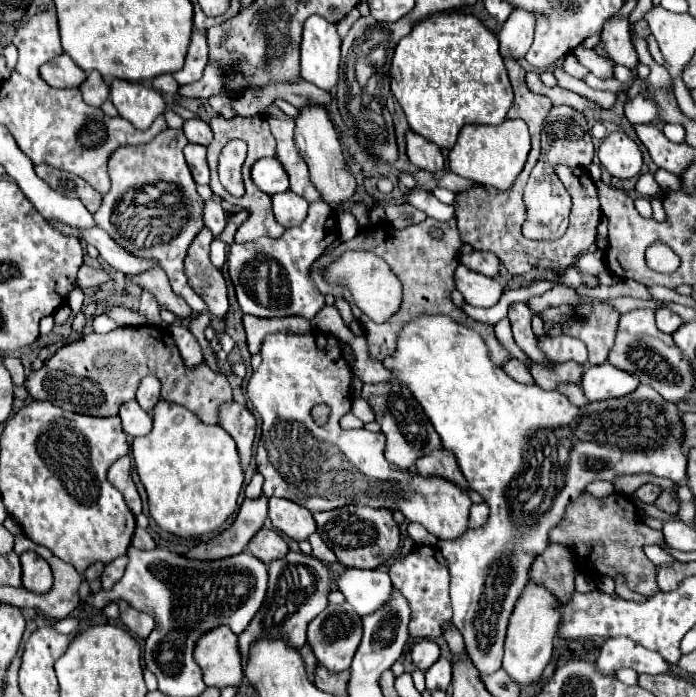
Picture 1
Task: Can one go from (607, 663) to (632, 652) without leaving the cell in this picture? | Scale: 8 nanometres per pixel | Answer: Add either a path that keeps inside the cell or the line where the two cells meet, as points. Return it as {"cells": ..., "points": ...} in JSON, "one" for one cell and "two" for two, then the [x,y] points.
{"cells":"one","points":[[618,654]]}

